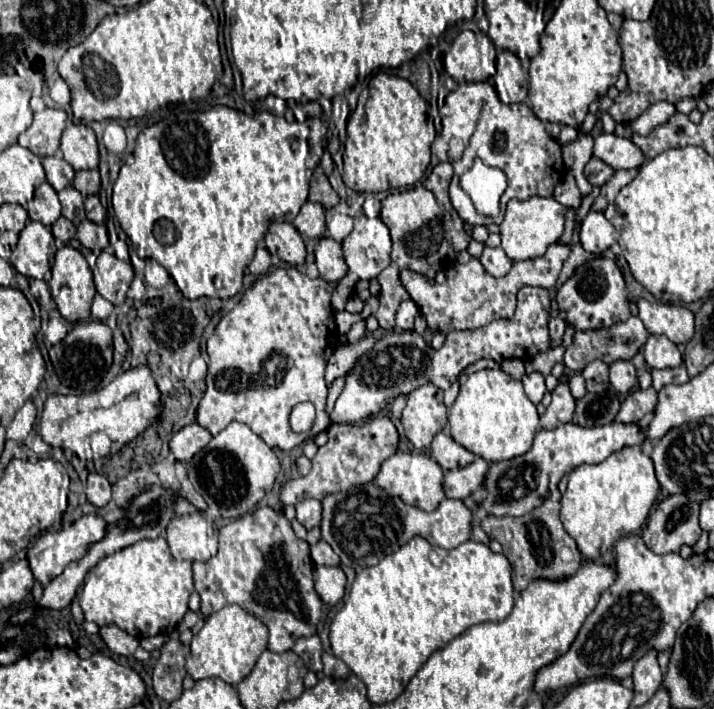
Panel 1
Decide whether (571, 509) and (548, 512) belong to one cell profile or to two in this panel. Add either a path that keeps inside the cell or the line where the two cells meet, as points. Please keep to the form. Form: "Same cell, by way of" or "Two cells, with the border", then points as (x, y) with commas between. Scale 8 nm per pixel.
Two cells, with the border (560, 502), (560, 520), (566, 532), (576, 541), (578, 550), (583, 554), (584, 560)

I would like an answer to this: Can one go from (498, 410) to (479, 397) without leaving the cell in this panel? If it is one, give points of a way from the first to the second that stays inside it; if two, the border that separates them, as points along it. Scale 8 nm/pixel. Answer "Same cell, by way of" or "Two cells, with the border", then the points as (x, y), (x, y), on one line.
Same cell, by way of (487, 406)

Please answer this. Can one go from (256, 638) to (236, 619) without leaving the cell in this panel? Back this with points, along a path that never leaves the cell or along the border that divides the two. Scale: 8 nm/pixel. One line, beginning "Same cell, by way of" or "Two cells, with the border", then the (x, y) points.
Same cell, by way of (256, 628)

